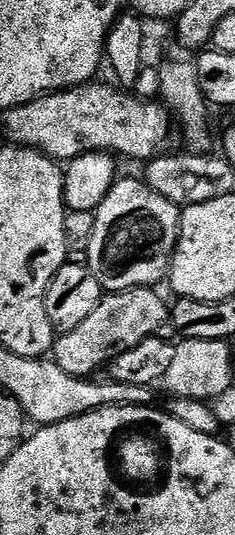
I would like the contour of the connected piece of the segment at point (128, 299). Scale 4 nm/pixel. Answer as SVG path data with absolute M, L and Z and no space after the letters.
M156 287L152 288L132 288L131 290L123 290L122 292L110 292L102 295L99 306L95 306L95 310L84 320L80 326L75 326L75 330L60 333L53 341L53 350L51 359L53 363L59 366L59 370L67 370L67 374L72 376L83 376L86 378L97 374L97 371L104 369L112 364L115 358L119 358L119 354L127 354L127 350L135 350L135 346L139 346L143 342L160 337L161 332L171 324L171 308L163 297L157 293Z

